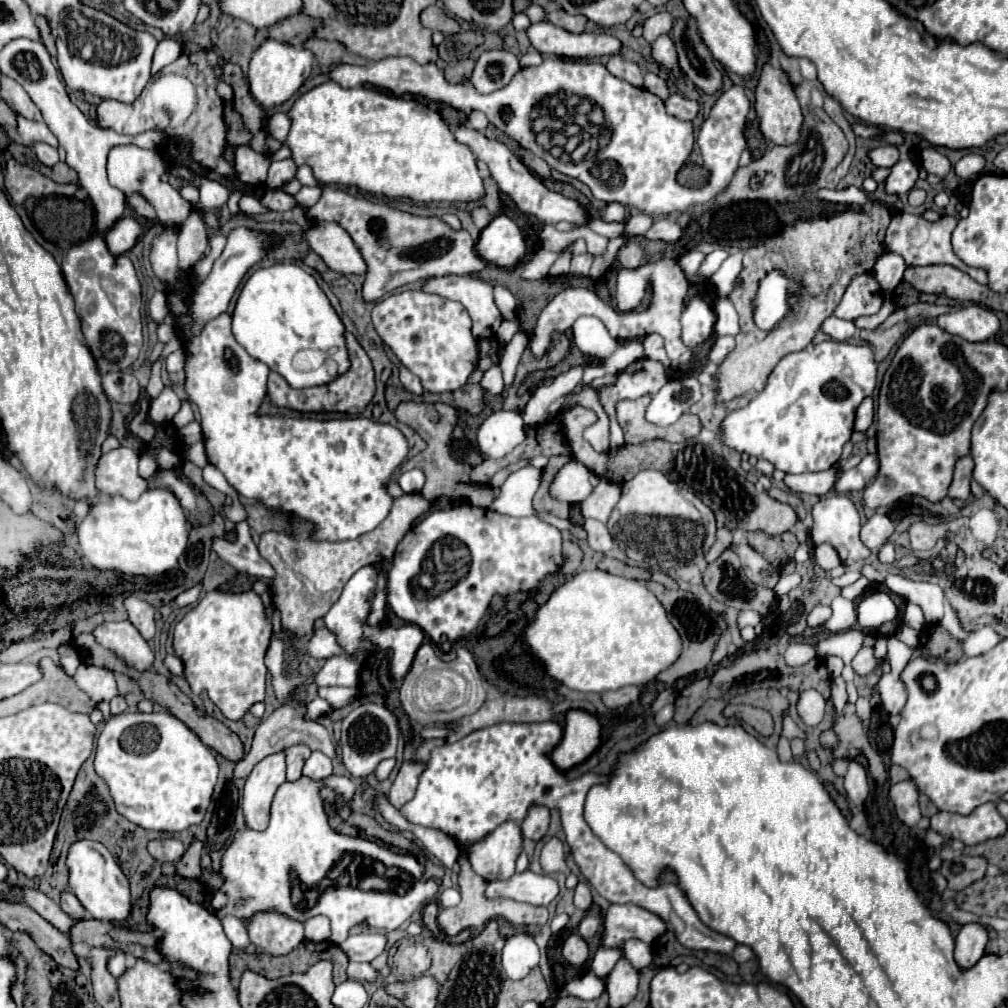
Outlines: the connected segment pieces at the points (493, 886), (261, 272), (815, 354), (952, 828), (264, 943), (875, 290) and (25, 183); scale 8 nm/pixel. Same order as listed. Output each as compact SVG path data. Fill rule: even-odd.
M533 872L513 874L509 880L493 880L487 884L485 896L489 900L495 898L511 898L519 902L529 902L535 906L547 906L559 892L559 886L549 876L539 876Z
M291 262L255 270L245 282L233 312L235 340L253 358L279 372L293 388L327 384L349 368L343 332L343 322L315 278Z
M827 340L807 346L801 352L787 354L769 374L765 390L759 392L743 410L735 410L723 420L723 444L737 452L765 458L787 474L827 470L839 460L843 446L849 442L853 434L855 410L863 398L873 394L875 378L877 364L873 360L873 350L867 344L853 346L849 342Z
M989 802L977 806L969 816L937 812L935 816L931 816L931 828L939 832L945 838L945 842L955 838L967 846L973 846L1005 834L1007 822L999 816L995 804Z
M259 912L247 924L251 942L271 956L285 956L305 940L303 924L277 912Z
M861 274L849 282L839 306L835 308L835 316L843 320L855 320L859 316L875 314L881 308L881 304L881 286L871 274Z
M7 158L5 166L5 190L11 196L11 200L21 206L29 196L51 196L51 194L61 194L61 196L73 196L79 186L75 184L57 184L43 174L39 174L33 168L27 168L19 164L15 158Z

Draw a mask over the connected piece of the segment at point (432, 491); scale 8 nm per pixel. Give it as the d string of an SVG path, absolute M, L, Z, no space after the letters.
M401 402L395 410L395 416L399 422L411 426L425 442L427 442L427 448L423 452L419 452L415 458L409 460L411 466L415 468L421 468L427 476L427 482L421 490L421 494L425 496L425 500L433 502L441 496L447 496L447 498L467 498L469 504L473 506L479 506L479 508L489 508L491 502L493 502L493 492L489 486L479 486L475 482L469 480L469 472L471 472L471 466L459 466L459 462L455 462L449 454L449 436L451 436L451 430L457 422L455 418L455 412L443 412L441 410L441 420L439 420L439 408L431 408L429 412L429 406L423 404L423 402Z

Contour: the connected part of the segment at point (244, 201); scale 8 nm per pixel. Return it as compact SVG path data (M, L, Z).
M247 194L241 196L241 200L239 200L239 210L245 212L245 214L261 214L261 212L267 212L267 208L261 206L261 202L259 202L257 198L247 196Z

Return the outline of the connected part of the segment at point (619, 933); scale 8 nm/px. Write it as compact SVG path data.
M611 904L603 918L601 948L623 948L629 938L653 942L665 932L665 922L635 904Z

